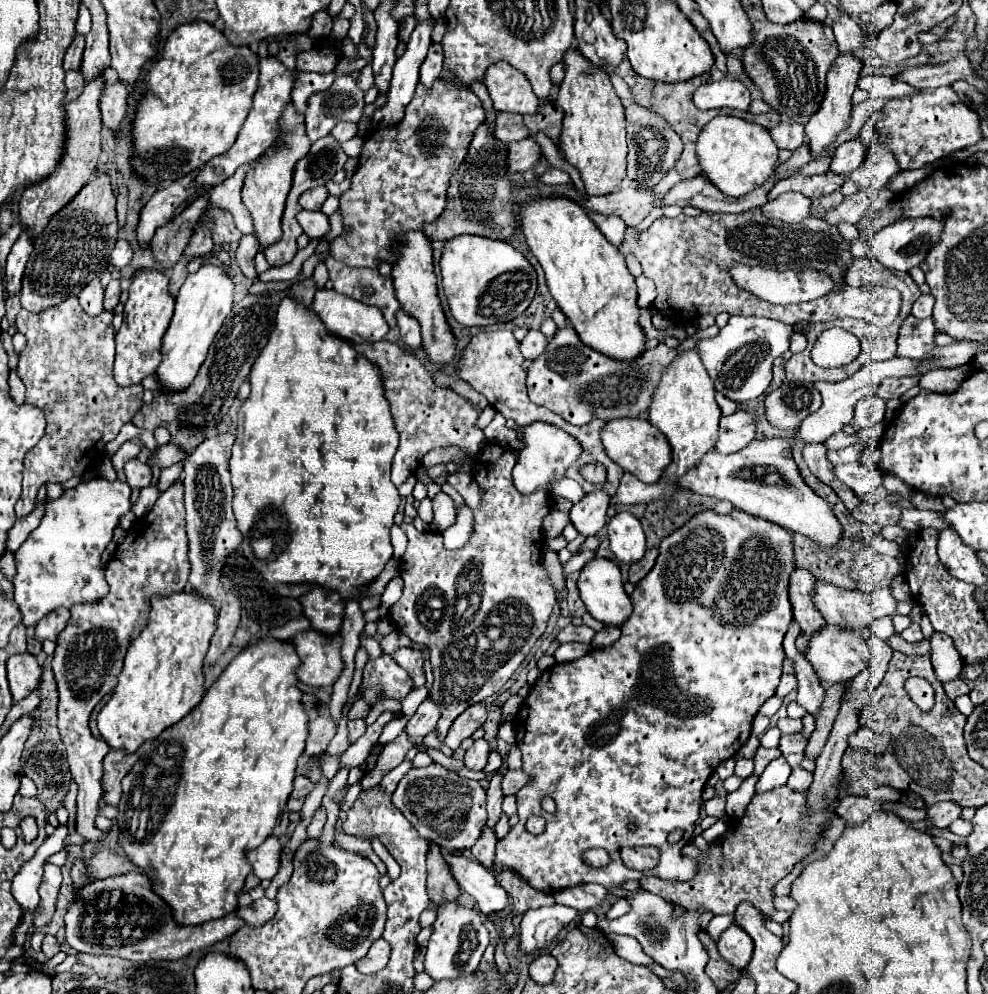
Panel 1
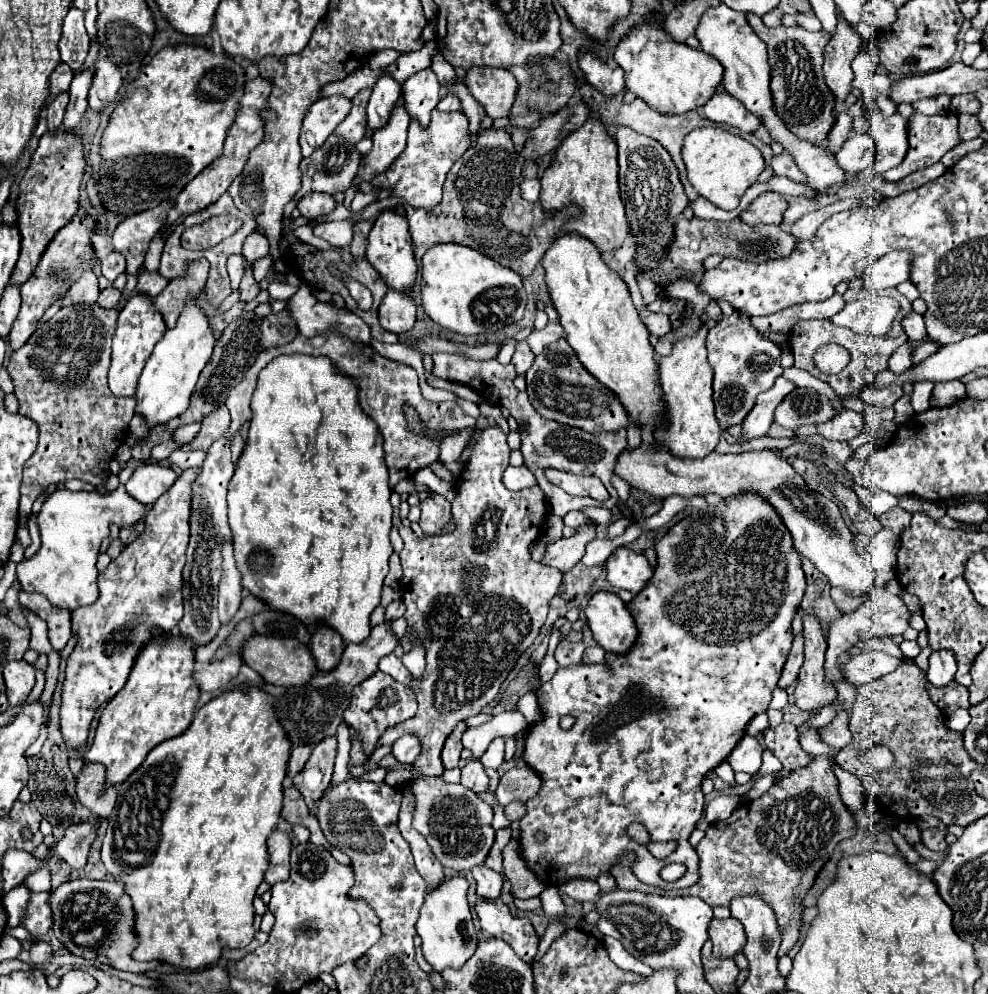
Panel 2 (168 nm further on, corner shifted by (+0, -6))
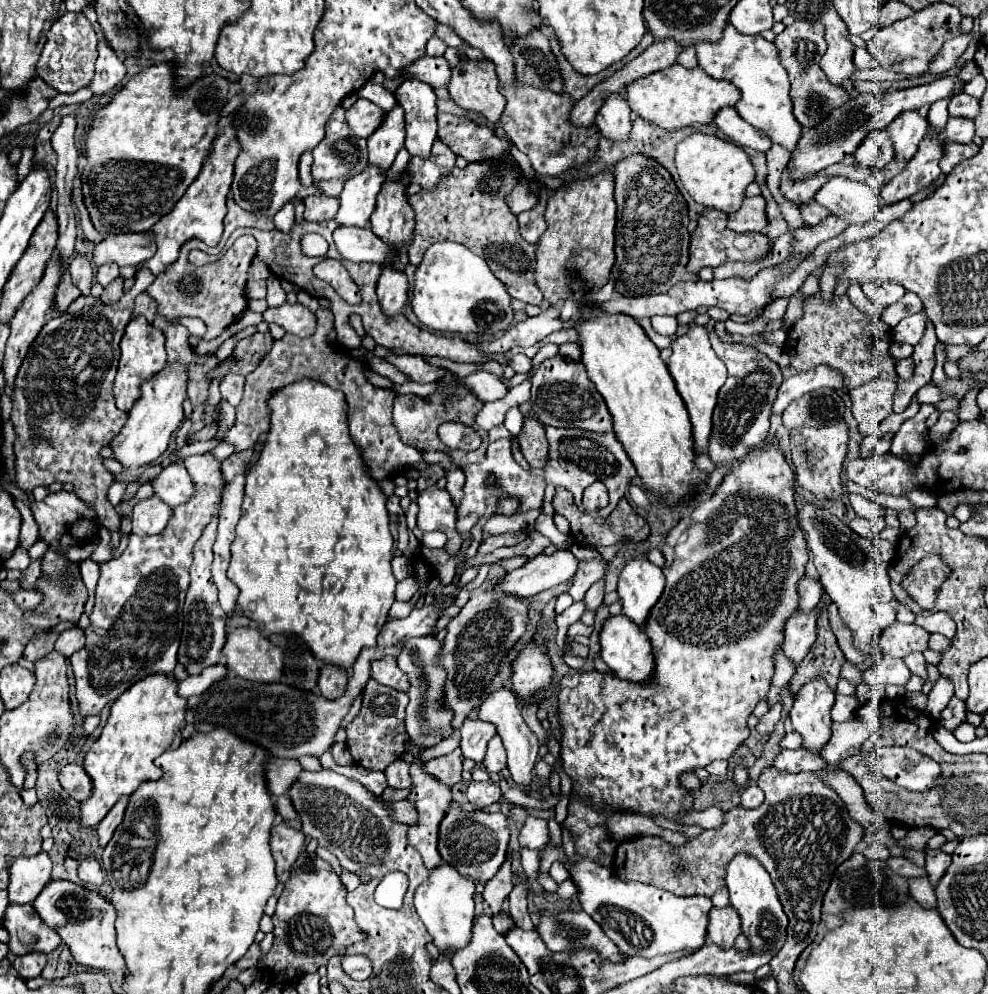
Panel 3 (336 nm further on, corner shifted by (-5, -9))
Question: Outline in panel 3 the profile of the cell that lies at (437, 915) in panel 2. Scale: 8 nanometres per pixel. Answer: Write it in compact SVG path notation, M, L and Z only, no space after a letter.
M441 864L439 868L431 870L431 876L427 882L423 882L415 892L415 910L423 924L427 926L427 932L433 938L433 944L439 948L439 956L455 954L457 950L465 948L471 938L471 928L475 920L473 912L473 892L475 884L473 880L461 876L457 870L453 870L447 864Z

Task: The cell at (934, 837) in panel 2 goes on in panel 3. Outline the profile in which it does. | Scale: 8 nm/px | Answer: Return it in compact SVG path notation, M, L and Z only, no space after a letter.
M927 850L927 864L925 864L925 870L929 874L929 880L931 884L935 886L939 882L939 878L945 874L945 870L949 868L951 864L951 856L945 854L943 850Z

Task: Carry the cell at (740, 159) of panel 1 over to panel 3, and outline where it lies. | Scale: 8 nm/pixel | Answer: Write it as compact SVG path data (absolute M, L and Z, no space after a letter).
M695 132L677 144L675 164L685 190L697 204L723 210L727 214L733 214L741 208L745 188L755 180L753 162L749 162L749 156L741 146L701 132Z

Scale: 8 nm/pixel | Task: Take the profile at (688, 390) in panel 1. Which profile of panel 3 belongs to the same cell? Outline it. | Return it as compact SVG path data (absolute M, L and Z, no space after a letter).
M705 326L689 328L683 336L673 340L671 348L673 348L673 354L667 362L669 374L673 376L677 392L687 406L687 412L689 412L689 418L691 418L691 424L693 424L695 452L701 452L709 446L709 434L711 434L711 428L713 428L713 422L711 422L713 408L717 404L717 392L727 378L727 370L725 370L725 364L713 352Z

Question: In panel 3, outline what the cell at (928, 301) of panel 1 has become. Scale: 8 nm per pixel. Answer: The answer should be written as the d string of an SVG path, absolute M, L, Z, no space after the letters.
M923 312L919 314L913 314L909 318L903 318L895 328L893 328L893 338L895 342L901 342L901 344L917 344L923 336L923 330L925 330L925 322L927 322L927 316Z

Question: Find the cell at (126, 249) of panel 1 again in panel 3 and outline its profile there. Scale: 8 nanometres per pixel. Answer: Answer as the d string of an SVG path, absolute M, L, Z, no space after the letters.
M103 264L103 266L97 270L97 280L99 280L99 284L103 284L103 286L111 284L115 278L119 278L119 266L117 266L117 264Z

